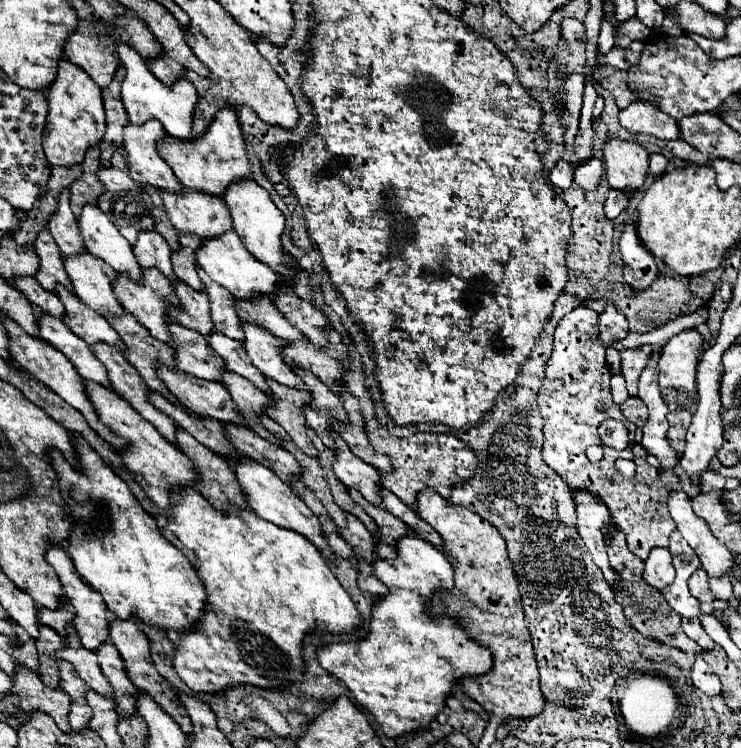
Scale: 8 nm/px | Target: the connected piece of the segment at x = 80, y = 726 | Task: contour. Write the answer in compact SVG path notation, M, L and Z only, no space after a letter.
M72 700L72 710L70 710L70 726L74 732L82 732L84 728L88 728L90 722L90 706L86 704L78 704Z

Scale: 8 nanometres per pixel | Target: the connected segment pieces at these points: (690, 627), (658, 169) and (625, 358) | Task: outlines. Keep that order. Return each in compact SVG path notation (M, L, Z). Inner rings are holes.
M682 618L682 628L684 628L686 636L692 638L700 648L710 650L710 648L714 646L714 642L710 640L710 636L704 632L700 620L694 620L694 618Z
M652 154L650 156L650 174L660 176L660 174L666 172L666 166L668 166L668 160L662 154Z
M640 346L636 350L622 350L622 374L628 382L628 394L638 394L638 376L642 368L648 364L652 354L652 346Z

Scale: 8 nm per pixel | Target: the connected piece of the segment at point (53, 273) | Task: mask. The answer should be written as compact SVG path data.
M42 228L42 232L36 238L36 254L40 258L40 270L36 274L38 284L50 292L56 290L56 284L62 284L68 290L72 290L70 278L66 276L62 264L62 252L58 252L58 246L54 244L54 238L50 236L48 228Z

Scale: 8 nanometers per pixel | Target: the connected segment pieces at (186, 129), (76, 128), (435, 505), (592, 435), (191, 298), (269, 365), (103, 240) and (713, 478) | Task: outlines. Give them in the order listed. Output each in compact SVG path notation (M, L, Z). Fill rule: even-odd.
M118 44L120 60L126 68L126 78L122 82L122 102L130 116L130 124L144 124L146 120L158 120L164 130L178 140L194 140L192 136L192 116L194 104L198 102L196 88L188 80L178 80L174 86L164 86L146 66L138 52L126 44Z
M62 60L58 66L56 80L46 90L46 100L48 100L50 112L48 112L48 122L42 136L42 146L50 166L56 168L56 166L82 164L84 154L90 148L94 148L106 132L100 88L84 70L70 64L68 60Z
M432 488L418 494L416 506L418 516L444 538L444 552L458 558L454 564L456 586L450 592L440 592L434 596L430 604L432 614L446 612L462 620L462 626L466 626L464 630L494 656L494 668L488 674L464 678L458 686L490 714L490 728L496 722L502 724L510 718L528 720L538 716L546 700L540 690L536 654L532 648L530 630L524 622L518 580L508 558L504 538L488 520L468 508L450 504L450 500L442 498Z
M578 306L566 318L560 320L560 324L558 324L558 328L554 332L554 350L552 350L552 356L550 356L550 360L546 364L544 388L538 394L538 408L540 408L540 414L544 418L544 450L542 450L542 456L544 456L544 462L554 472L558 472L558 476L570 486L570 490L586 488L596 498L600 498L608 506L610 516L614 516L614 524L626 534L626 544L628 544L630 552L636 554L640 560L646 560L652 548L668 546L670 534L674 532L674 520L670 518L668 504L666 504L666 492L670 492L670 488L666 488L666 484L662 484L662 480L658 476L658 468L650 466L646 462L646 458L634 456L630 448L626 448L622 452L616 452L612 448L602 446L602 442L600 442L600 436L596 432L596 428L604 422L604 412L600 412L596 408L598 402L606 404L606 412L609 418L624 422L625 426L633 432L636 430L636 426L624 417L620 406L614 404L614 400L610 400L610 376L612 374L610 374L610 370L606 366L604 354L606 354L606 348L598 340L598 314L592 308ZM594 444L602 446L602 450L604 450L604 458L600 462L590 462L588 456L586 456L588 446L594 446ZM618 458L626 458L626 460L632 460L636 464L634 478L624 478L624 476L620 476L616 472L614 462Z
M182 282L174 286L174 292L182 302L182 310L170 308L172 320L184 324L184 328L200 332L202 336L208 336L210 332L216 330L210 320L210 300L206 292L196 292Z
M242 324L244 326L244 348L252 360L252 364L268 378L288 386L288 388L300 388L308 390L306 384L294 374L294 370L282 360L280 352L286 346L284 340L278 340L276 336L270 336L270 332L254 326L254 324Z
M84 206L78 222L90 254L102 258L116 272L130 276L130 280L136 280L136 284L142 282L142 268L134 258L132 246L98 206Z
M708 470L701 474L701 490L704 493L724 488L724 477L716 471Z

